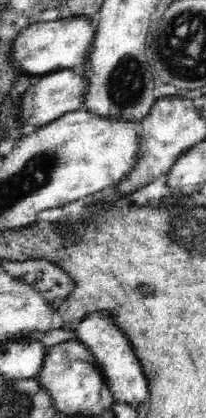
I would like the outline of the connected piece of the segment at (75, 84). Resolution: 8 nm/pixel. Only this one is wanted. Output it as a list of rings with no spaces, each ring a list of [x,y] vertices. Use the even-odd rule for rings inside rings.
[[[63,69],[53,76],[39,78],[37,84],[31,84],[23,96],[23,108],[21,108],[21,122],[45,126],[68,112],[82,108],[82,98],[86,92],[86,80],[84,74],[75,73],[72,69]]]

